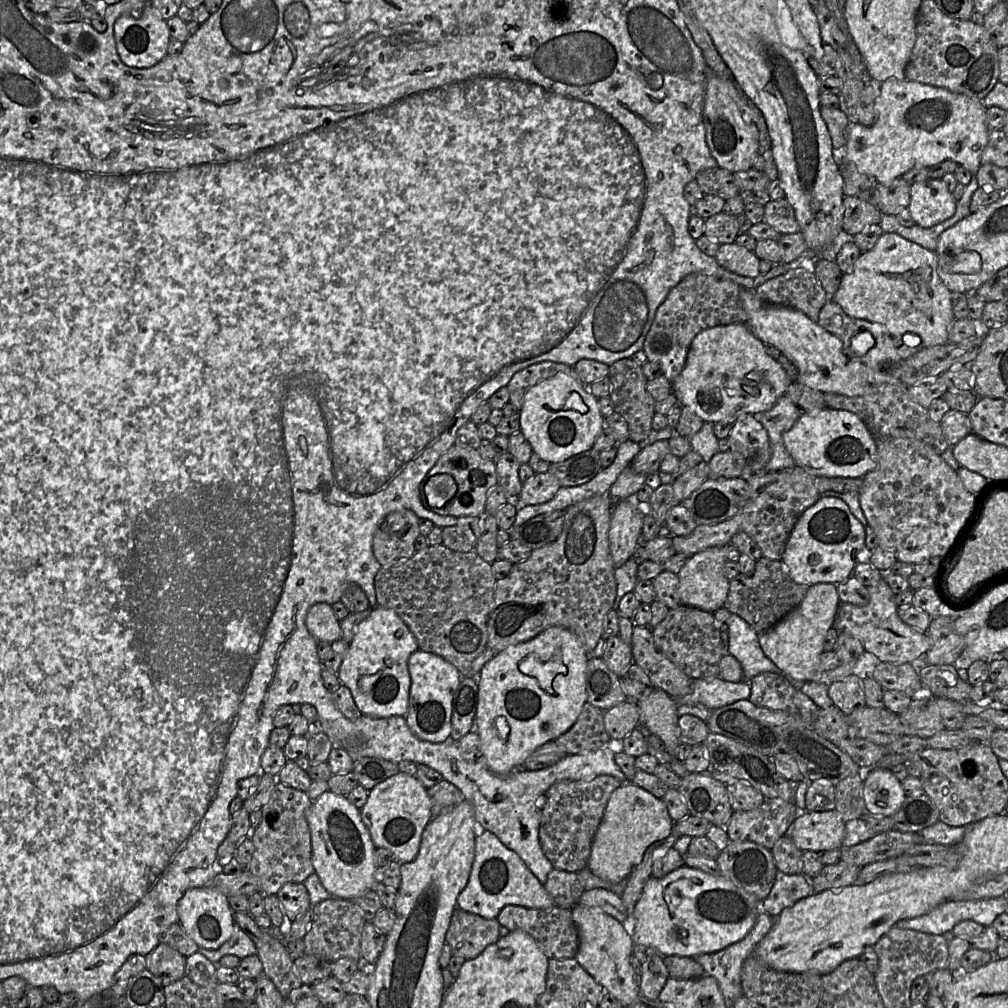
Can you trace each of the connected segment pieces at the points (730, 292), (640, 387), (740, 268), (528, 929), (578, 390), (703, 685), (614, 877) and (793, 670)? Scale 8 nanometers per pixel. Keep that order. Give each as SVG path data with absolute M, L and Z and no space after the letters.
M702 273L687 275L670 290L656 311L642 349L648 361L657 364L664 377L672 383L683 370L689 347L698 333L719 325L747 323L747 313L741 302L742 290L748 289L731 280L713 275Z
M623 358L609 366L608 378L610 380L609 398L613 403L615 413L621 415L627 422L628 439L639 443L652 431L652 419L655 414L654 406L656 400L646 390L646 377L642 367L638 366L630 358Z
M737 243L719 244L715 258L720 266L740 276L756 278L760 275L760 259Z
M507 905L497 917L501 926L509 931L516 929L528 933L549 959L574 958L579 949L579 935L570 909L553 906L545 909Z
M559 373L532 386L519 411L520 431L532 451L549 463L562 462L593 447L604 427L597 398L580 379Z
M720 677L693 680L691 691L676 700L677 705L702 704L716 710L738 700L749 699L749 681L731 682Z
M629 782L622 783L610 795L603 818L596 830L586 867L596 876L612 883L624 882L639 865L645 851L653 843L667 838L673 832L674 821L661 798Z
M834 583L810 585L801 603L768 630L758 633L759 644L765 655L782 670L785 677L797 681L818 680L819 658L824 652L828 630L833 626L840 597Z

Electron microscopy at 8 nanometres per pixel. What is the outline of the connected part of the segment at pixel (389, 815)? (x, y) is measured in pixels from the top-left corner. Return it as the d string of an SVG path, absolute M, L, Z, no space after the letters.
M398 772L369 791L368 799L360 809L360 814L376 848L386 848L393 853L397 862L408 863L416 858L424 829L432 820L431 800L427 788L416 776Z

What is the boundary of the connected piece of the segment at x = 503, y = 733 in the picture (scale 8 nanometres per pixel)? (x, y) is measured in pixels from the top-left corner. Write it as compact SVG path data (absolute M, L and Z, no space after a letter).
M552 626L533 639L507 647L495 654L472 679L478 685L479 701L474 731L481 741L482 760L495 774L510 774L520 769L539 746L554 741L577 721L587 702L586 677L590 655L577 636L561 626Z

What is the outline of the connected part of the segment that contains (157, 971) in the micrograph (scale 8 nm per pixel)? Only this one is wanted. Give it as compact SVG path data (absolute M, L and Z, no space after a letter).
M165 943L146 955L147 970L159 977L167 986L185 975L186 957Z

